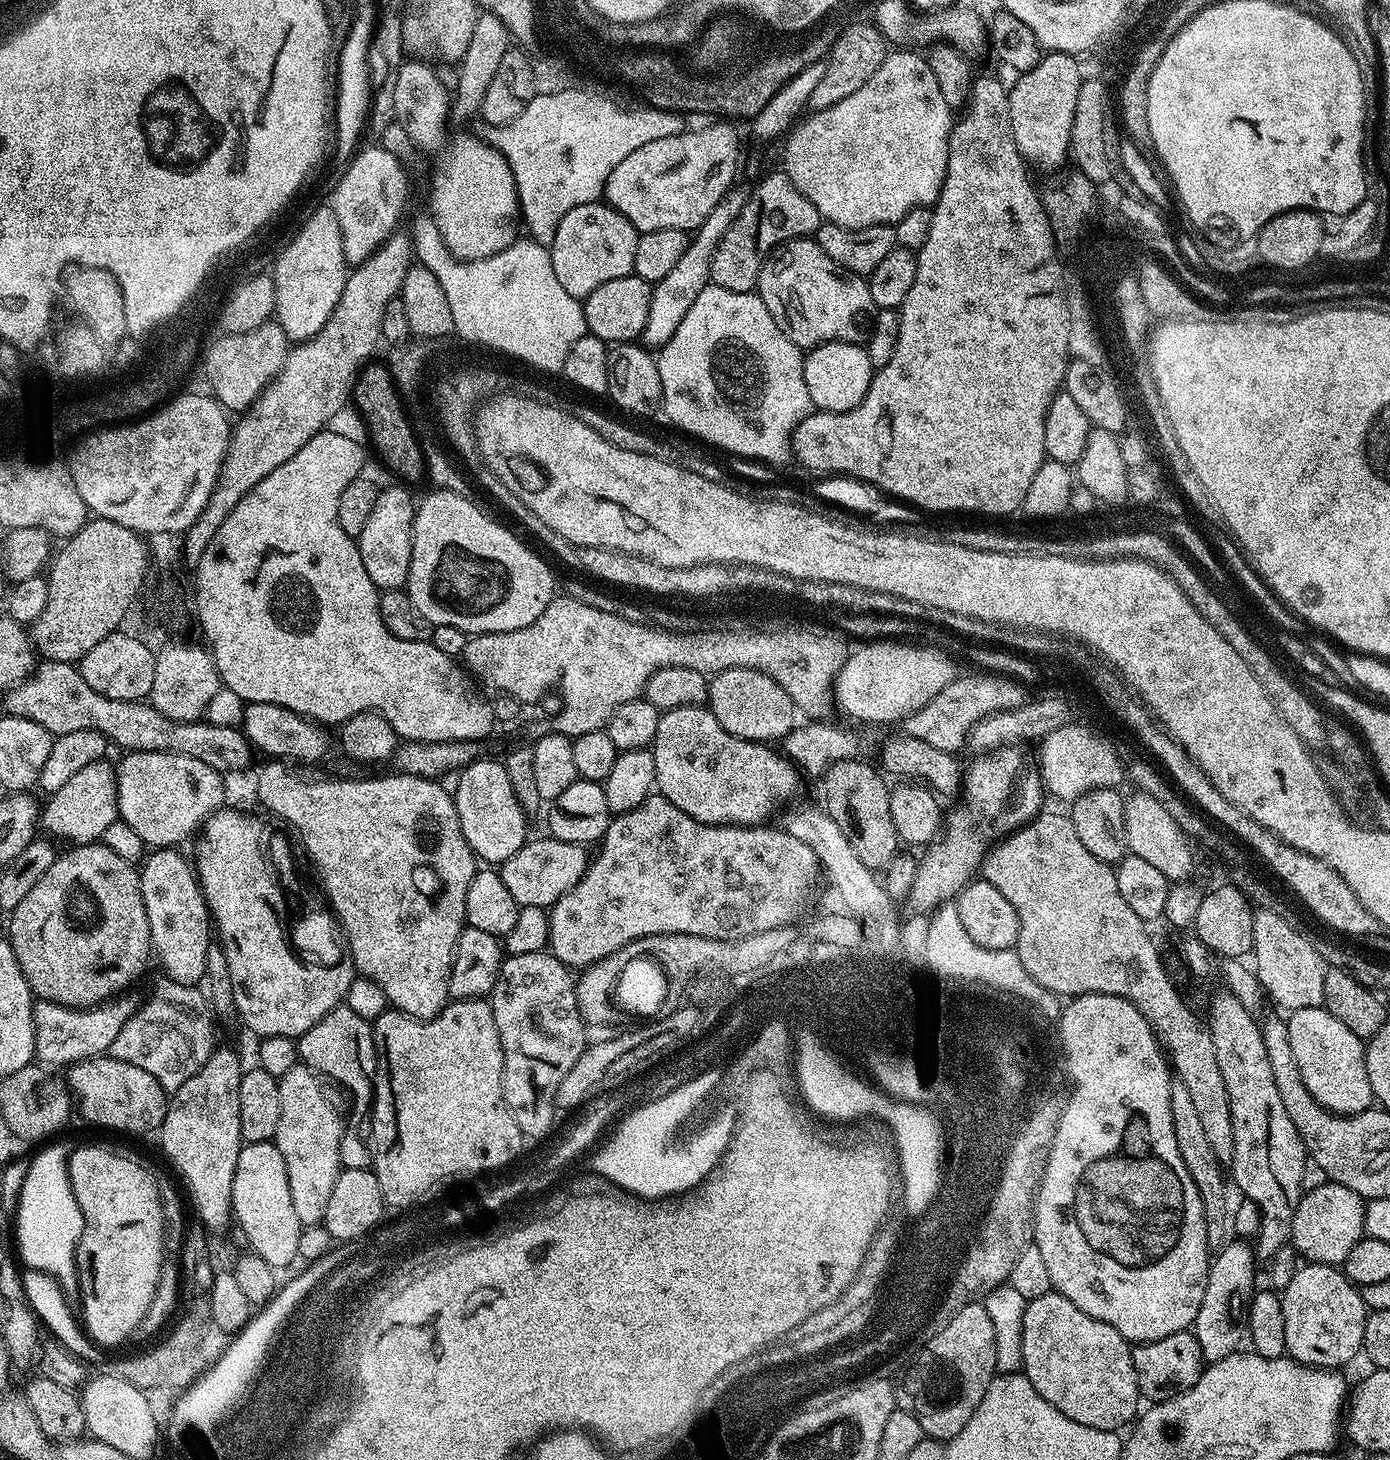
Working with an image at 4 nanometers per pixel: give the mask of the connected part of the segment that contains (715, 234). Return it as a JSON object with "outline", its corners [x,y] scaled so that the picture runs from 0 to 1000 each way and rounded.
{"outline":[[[524,131],[524,134],[518,138],[517,141],[505,152],[503,156],[500,157],[499,161],[496,164],[491,177],[488,177],[482,188],[469,195],[469,203],[468,204],[468,215],[465,215],[465,223],[462,231],[463,235],[467,239],[474,240],[477,238],[482,232],[485,232],[485,226],[488,226],[488,221],[494,218],[494,212],[499,210],[499,204],[505,201],[505,199],[509,197],[512,191],[512,180],[514,179],[514,171],[517,171],[517,166],[528,155],[529,148],[534,144],[537,136],[536,132]]]}

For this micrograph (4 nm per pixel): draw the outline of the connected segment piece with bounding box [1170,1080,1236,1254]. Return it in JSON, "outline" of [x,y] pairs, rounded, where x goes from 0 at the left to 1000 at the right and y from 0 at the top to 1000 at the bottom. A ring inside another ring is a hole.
{"outline":[[[848,740],[843,742],[842,755],[842,768],[845,768],[845,778],[847,784],[847,789],[850,791],[850,796],[853,797],[853,801],[855,802],[859,808],[859,812],[862,814],[863,822],[865,823],[865,832],[868,837],[869,856],[870,858],[874,859],[879,857],[889,847],[889,840],[886,834],[888,825],[887,823],[883,823],[883,816],[881,810],[881,805],[882,808],[881,799],[868,780],[865,771],[863,771],[863,764],[860,762],[859,755],[857,754],[856,747],[853,746],[853,742]]]}

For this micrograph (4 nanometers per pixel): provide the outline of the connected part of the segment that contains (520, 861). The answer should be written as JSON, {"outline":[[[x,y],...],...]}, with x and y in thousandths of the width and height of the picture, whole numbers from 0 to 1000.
{"outline":[[[396,574],[391,575],[381,575],[374,580],[373,585],[367,585],[364,590],[359,592],[358,597],[361,604],[364,604],[364,610],[367,610],[367,615],[374,622],[387,621],[394,623],[404,612],[409,611],[419,601],[423,595],[424,584],[419,578],[404,577]]]}

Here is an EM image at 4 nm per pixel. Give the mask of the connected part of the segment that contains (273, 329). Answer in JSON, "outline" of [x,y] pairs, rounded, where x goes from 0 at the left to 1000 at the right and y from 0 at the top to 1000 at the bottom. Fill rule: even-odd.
{"outline":[[[198,218],[186,223],[184,227],[158,229],[153,236],[145,241],[147,258],[150,260],[152,271],[159,279],[167,284],[175,284],[188,270],[188,267],[203,253],[209,240],[207,229]],[[170,282],[170,283],[169,283]]]}

